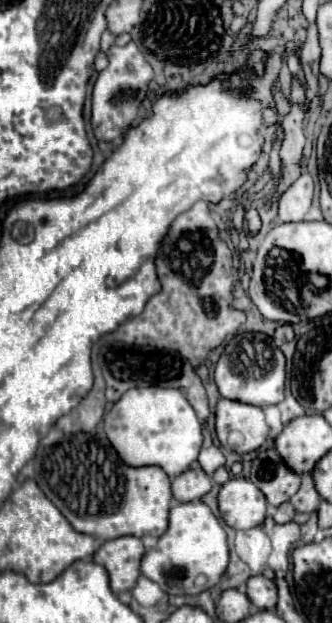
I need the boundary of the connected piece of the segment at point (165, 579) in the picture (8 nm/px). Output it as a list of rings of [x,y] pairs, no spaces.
[[[203,501],[173,503],[169,511],[169,529],[157,539],[157,545],[143,555],[141,573],[155,581],[169,595],[199,595],[219,583],[227,569],[227,535]]]

